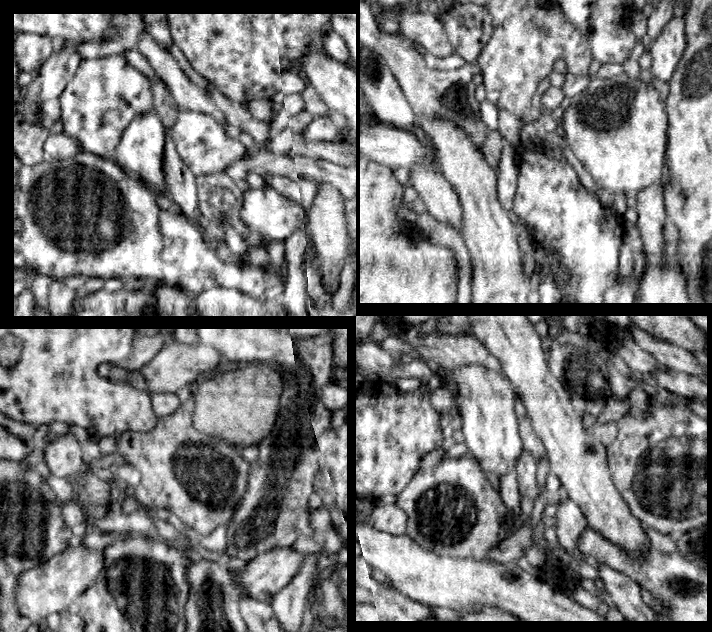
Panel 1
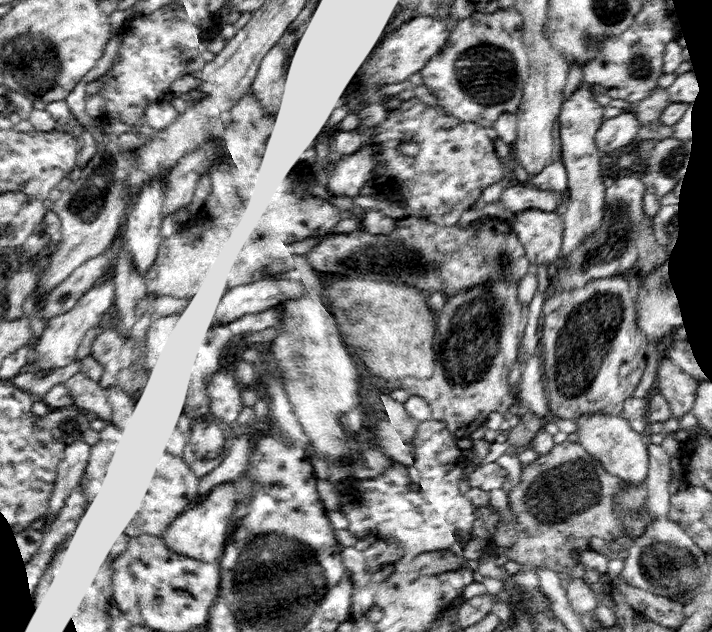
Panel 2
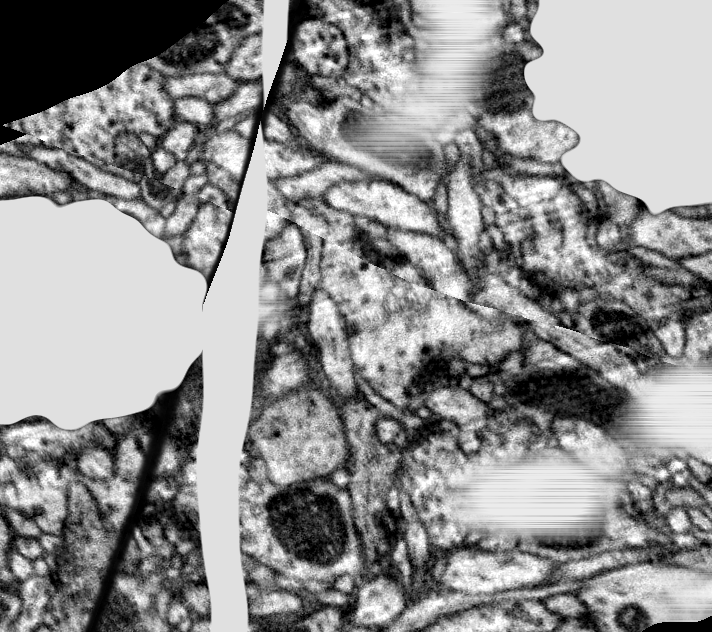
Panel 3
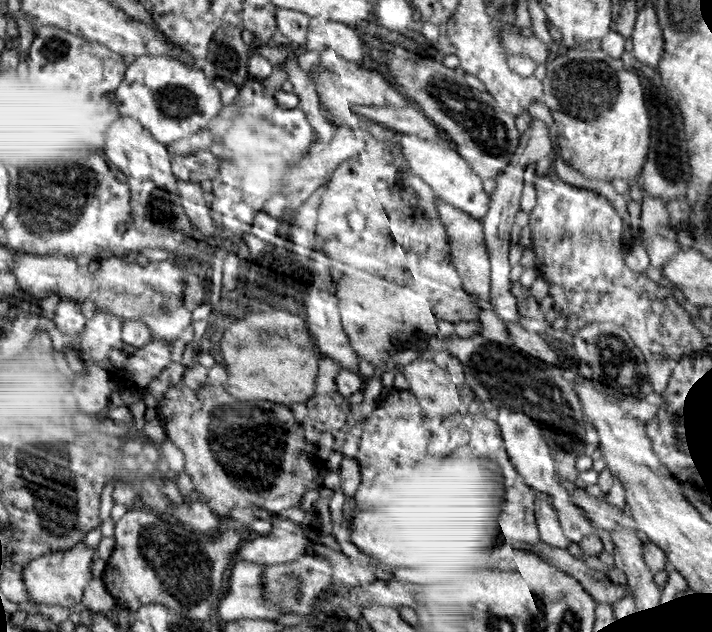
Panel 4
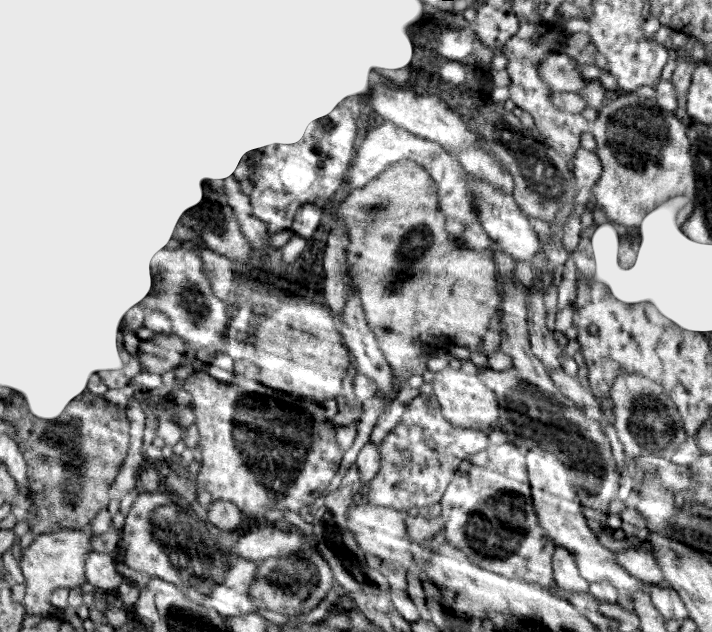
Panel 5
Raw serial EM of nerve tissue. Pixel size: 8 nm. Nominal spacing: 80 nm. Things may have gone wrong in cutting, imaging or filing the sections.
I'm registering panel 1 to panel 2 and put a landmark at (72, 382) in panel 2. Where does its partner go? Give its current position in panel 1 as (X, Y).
(294, 97)

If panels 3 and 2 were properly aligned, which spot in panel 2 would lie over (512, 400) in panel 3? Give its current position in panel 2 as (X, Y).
(361, 112)

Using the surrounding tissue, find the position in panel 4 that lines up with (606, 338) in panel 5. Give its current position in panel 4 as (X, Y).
(570, 296)

